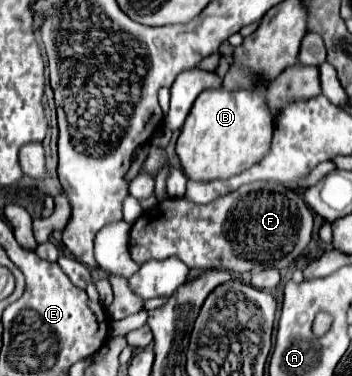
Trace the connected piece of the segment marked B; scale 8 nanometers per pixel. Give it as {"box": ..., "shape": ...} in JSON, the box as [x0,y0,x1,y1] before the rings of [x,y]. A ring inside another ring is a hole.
{"box":[176,87,272,181],"shape":[[[224,87],[202,91],[182,125],[176,141],[176,153],[182,161],[184,173],[194,181],[228,179],[242,169],[258,163],[270,147],[272,113],[268,101],[256,89],[228,91]]]}

